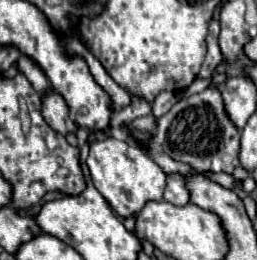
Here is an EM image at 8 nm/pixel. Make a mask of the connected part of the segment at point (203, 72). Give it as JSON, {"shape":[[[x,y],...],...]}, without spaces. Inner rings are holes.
{"shape":[[[212,17],[210,19],[210,25],[208,25],[208,37],[206,37],[206,43],[208,43],[208,53],[206,53],[206,59],[202,63],[202,69],[200,69],[200,75],[198,77],[204,77],[204,79],[210,79],[214,69],[222,63],[226,63],[226,59],[222,57],[222,51],[218,47],[218,19]]]}

